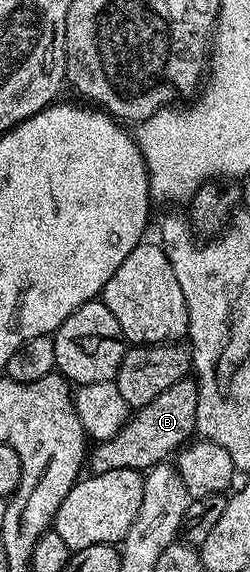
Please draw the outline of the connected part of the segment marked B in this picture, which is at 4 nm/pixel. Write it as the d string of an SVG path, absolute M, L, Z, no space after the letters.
M193 377L181 378L176 384L172 384L172 388L164 388L164 392L160 392L160 396L152 400L152 404L137 407L124 428L116 432L116 436L112 436L107 442L97 443L89 451L89 473L103 474L109 470L145 472L158 462L167 461L195 437L194 413L197 399L198 383Z

